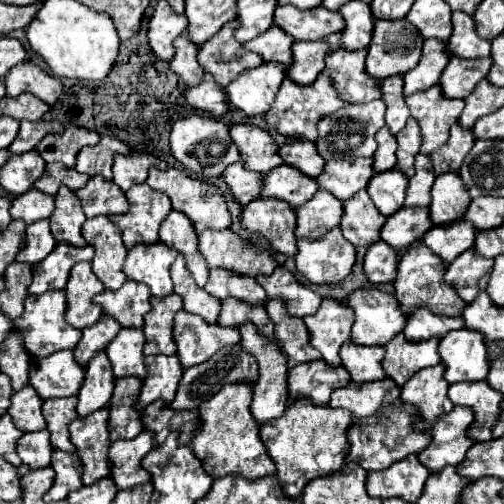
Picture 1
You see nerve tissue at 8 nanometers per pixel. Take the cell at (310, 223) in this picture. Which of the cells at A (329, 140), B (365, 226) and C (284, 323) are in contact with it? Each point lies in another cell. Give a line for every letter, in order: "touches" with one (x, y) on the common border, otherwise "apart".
A: apart
B: touches (343, 213)
C: apart

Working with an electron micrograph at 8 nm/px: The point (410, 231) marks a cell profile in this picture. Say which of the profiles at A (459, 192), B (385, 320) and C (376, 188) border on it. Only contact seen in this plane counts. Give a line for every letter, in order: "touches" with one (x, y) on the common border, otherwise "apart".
A: touches (430, 215)
B: apart
C: touches (396, 211)

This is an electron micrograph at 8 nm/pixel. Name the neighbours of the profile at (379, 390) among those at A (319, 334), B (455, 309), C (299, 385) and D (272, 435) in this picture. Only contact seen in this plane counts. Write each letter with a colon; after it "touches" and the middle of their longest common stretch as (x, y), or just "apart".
A: apart
B: apart
C: touches (335, 390)
D: touches (343, 408)

